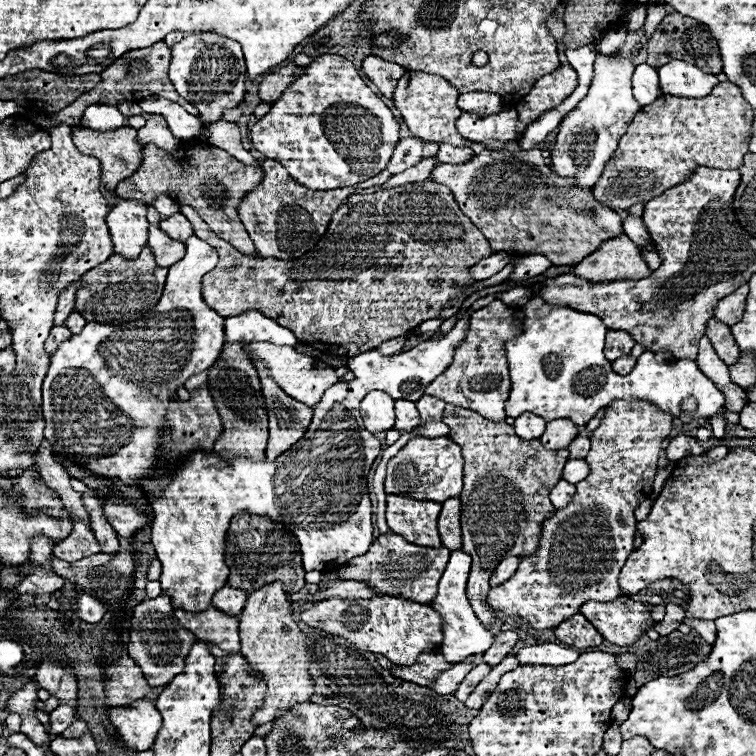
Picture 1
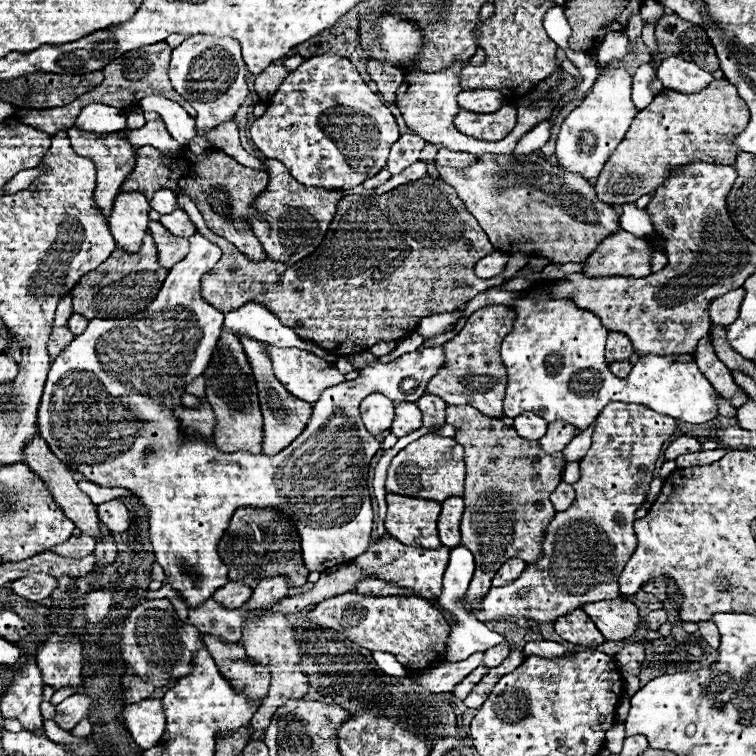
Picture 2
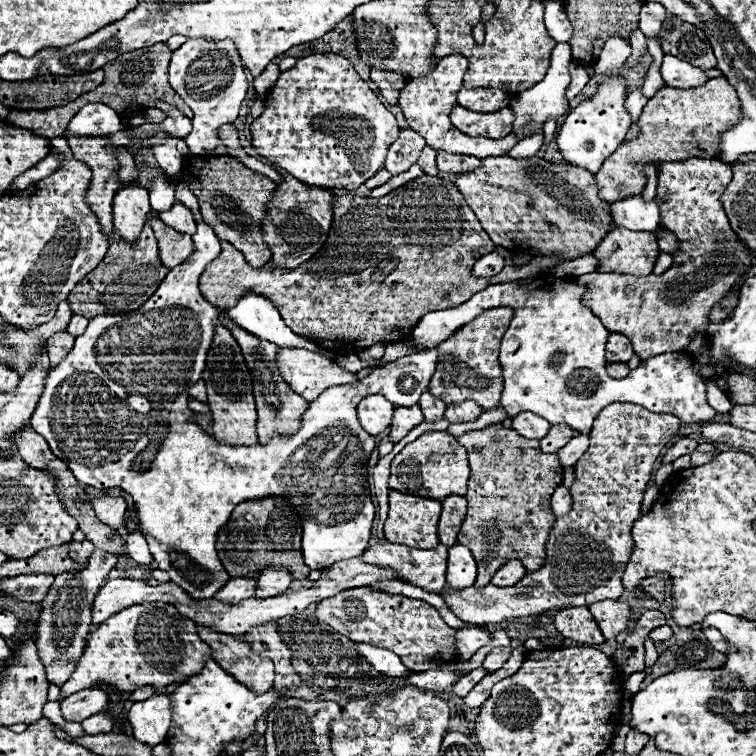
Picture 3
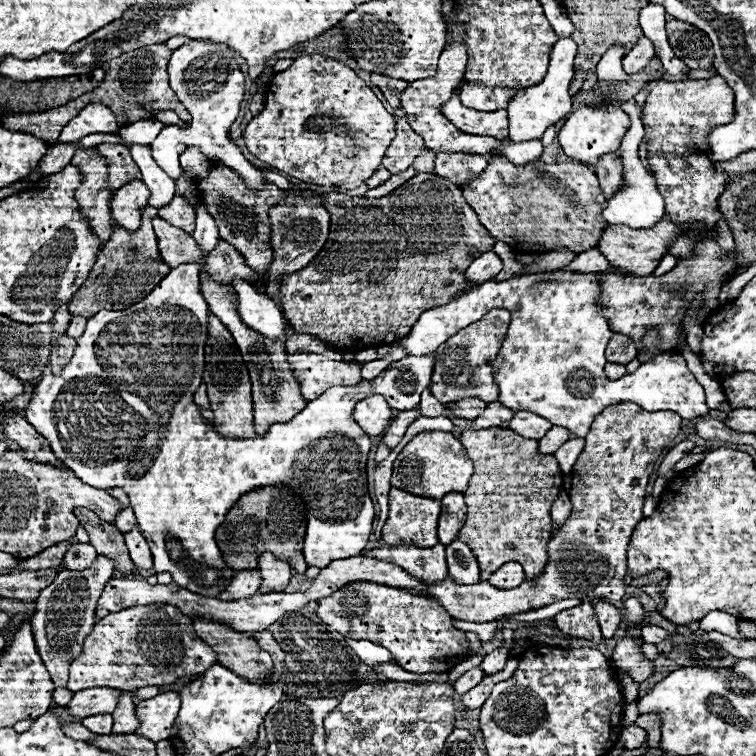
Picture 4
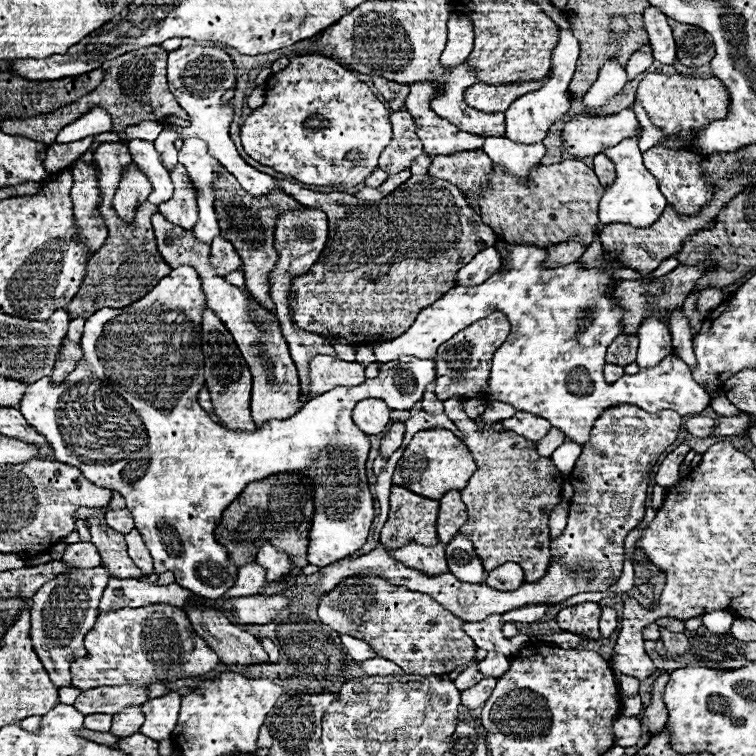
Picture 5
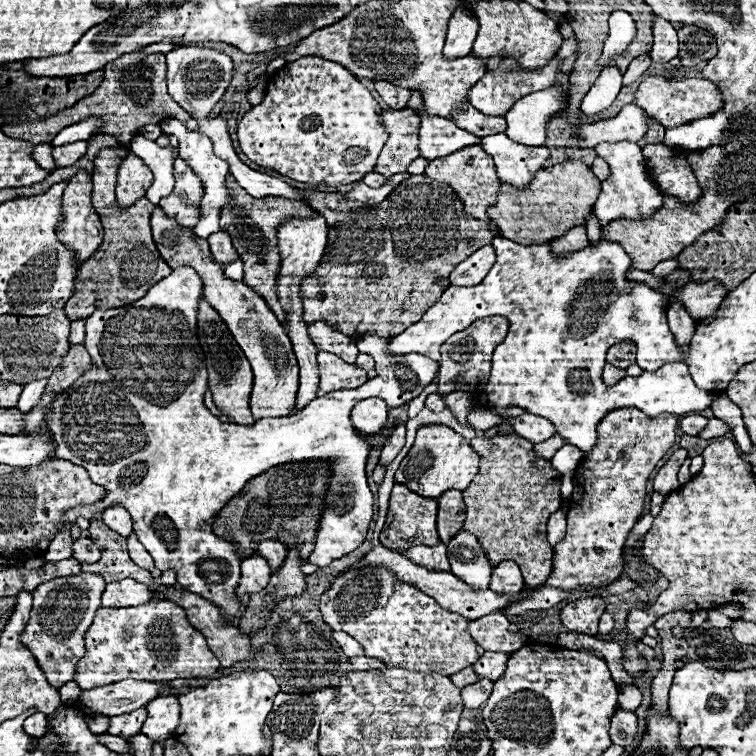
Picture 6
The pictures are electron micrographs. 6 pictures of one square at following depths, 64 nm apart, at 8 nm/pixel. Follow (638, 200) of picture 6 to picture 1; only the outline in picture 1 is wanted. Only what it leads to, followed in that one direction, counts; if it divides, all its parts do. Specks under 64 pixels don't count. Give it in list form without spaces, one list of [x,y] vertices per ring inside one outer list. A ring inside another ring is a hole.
[[[626,216],[623,219],[623,230],[634,244],[638,244],[638,246],[650,244],[651,237],[648,234],[648,230],[646,230],[646,226],[644,226],[644,222],[642,222],[642,218],[630,218],[630,216]]]

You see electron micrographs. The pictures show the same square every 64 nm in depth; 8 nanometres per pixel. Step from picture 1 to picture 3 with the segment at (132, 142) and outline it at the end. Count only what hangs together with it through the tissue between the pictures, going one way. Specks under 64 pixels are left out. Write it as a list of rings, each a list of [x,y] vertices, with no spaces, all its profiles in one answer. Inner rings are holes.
[[[68,136],[68,142],[70,142],[70,148],[74,152],[76,158],[80,158],[82,162],[86,162],[92,170],[92,182],[90,182],[90,188],[88,188],[88,204],[90,208],[94,210],[94,214],[98,216],[98,222],[104,230],[104,234],[112,234],[112,198],[116,196],[116,190],[120,190],[120,178],[118,178],[118,158],[116,158],[116,144],[112,144],[108,138],[104,136]]]

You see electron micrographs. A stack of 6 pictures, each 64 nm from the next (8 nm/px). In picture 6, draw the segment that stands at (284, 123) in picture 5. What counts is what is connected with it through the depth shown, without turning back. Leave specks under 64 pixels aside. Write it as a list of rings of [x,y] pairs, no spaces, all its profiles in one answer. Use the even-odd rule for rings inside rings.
[[[302,56],[268,78],[266,96],[238,124],[242,152],[256,164],[272,168],[296,182],[312,186],[344,186],[360,182],[374,170],[376,158],[388,140],[388,130],[380,122],[382,108],[370,90],[344,66],[320,56]]]

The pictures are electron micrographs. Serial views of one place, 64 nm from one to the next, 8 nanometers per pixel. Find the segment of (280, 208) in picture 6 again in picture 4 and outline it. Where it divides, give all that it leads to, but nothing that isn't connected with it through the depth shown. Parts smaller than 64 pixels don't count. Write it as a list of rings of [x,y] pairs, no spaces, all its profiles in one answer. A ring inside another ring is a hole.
[[[212,162],[210,174],[204,180],[196,182],[200,190],[200,202],[206,206],[206,212],[216,220],[220,238],[230,242],[244,258],[246,264],[258,274],[266,274],[270,262],[274,260],[270,246],[270,220],[268,210],[282,200],[282,190],[270,182],[262,186],[262,190],[250,190],[238,176],[236,170],[228,168],[222,162]]]

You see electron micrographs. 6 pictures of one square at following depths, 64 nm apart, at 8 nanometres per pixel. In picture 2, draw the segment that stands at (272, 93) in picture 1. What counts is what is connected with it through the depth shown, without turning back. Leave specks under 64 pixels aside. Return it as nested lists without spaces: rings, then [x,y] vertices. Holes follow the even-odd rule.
[[[268,66],[258,78],[256,78],[256,82],[254,82],[254,90],[256,90],[256,94],[264,100],[264,102],[268,102],[276,92],[278,92],[278,88],[280,88],[280,84],[284,82],[284,78],[288,76],[288,70],[284,68],[284,66]]]

